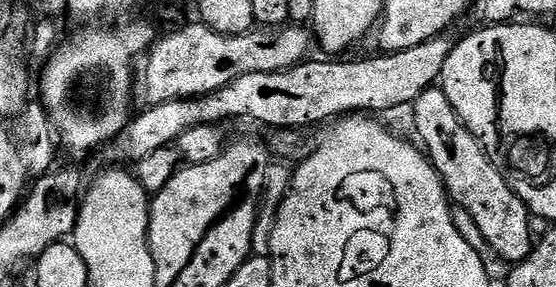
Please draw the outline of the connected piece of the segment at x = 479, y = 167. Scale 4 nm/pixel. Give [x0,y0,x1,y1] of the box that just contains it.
[413,85,533,265]

